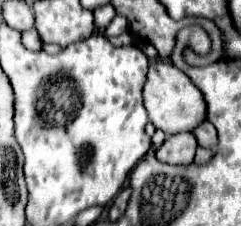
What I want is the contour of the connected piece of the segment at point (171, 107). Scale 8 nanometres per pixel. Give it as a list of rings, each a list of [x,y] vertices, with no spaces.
[[[154,59],[150,63],[148,75],[146,75],[146,85],[142,89],[144,97],[144,109],[148,111],[150,123],[164,131],[166,135],[176,135],[182,131],[194,129],[198,123],[206,119],[206,103],[196,85],[182,73],[178,67],[174,67],[170,61],[164,59]]]

